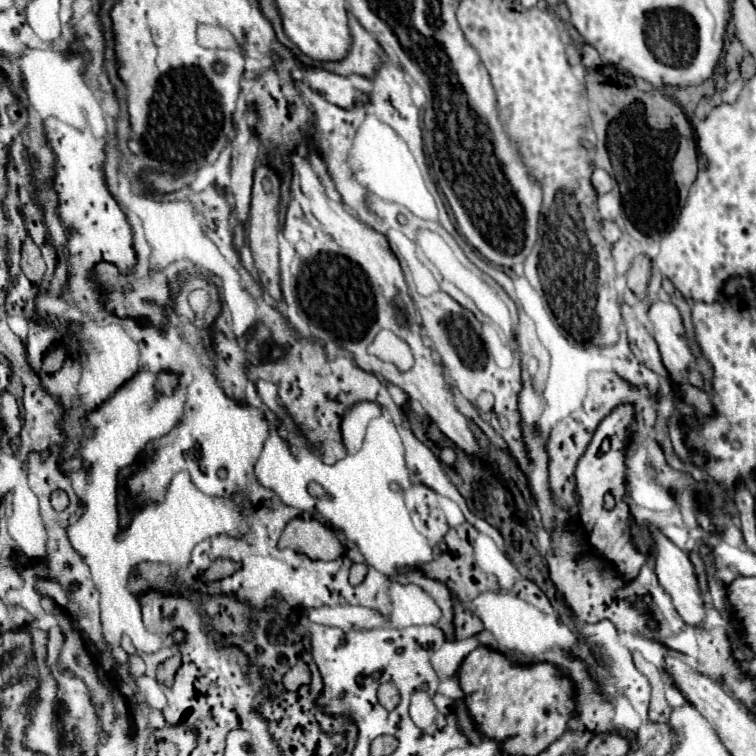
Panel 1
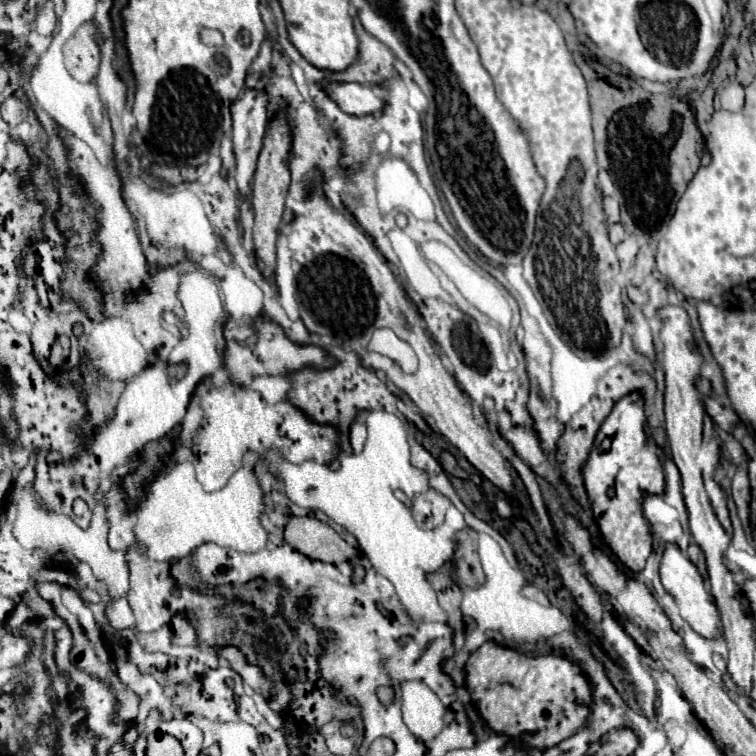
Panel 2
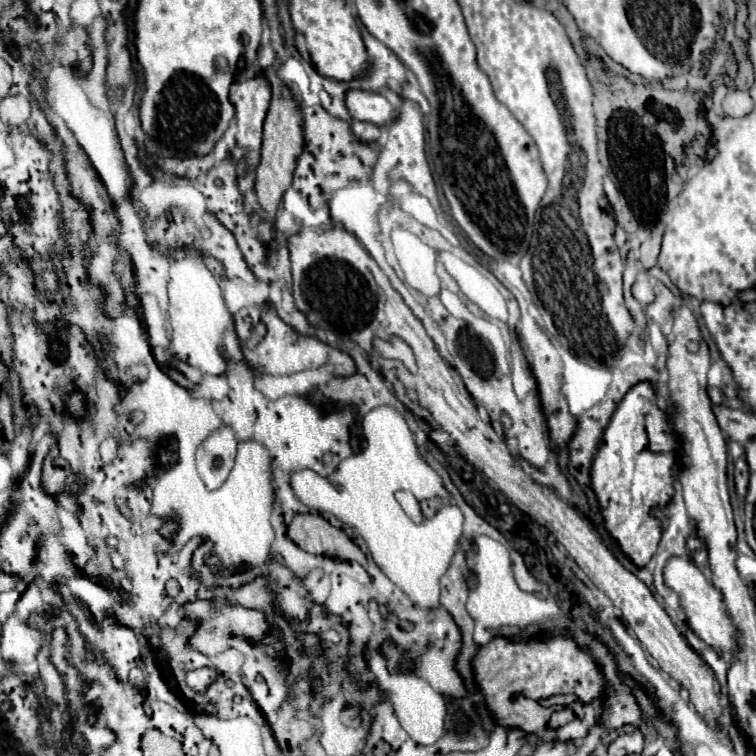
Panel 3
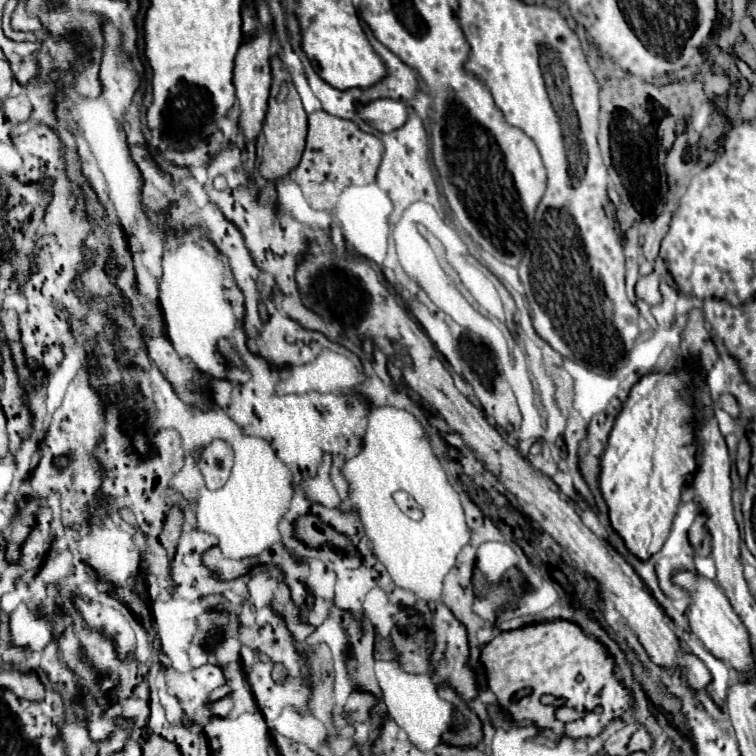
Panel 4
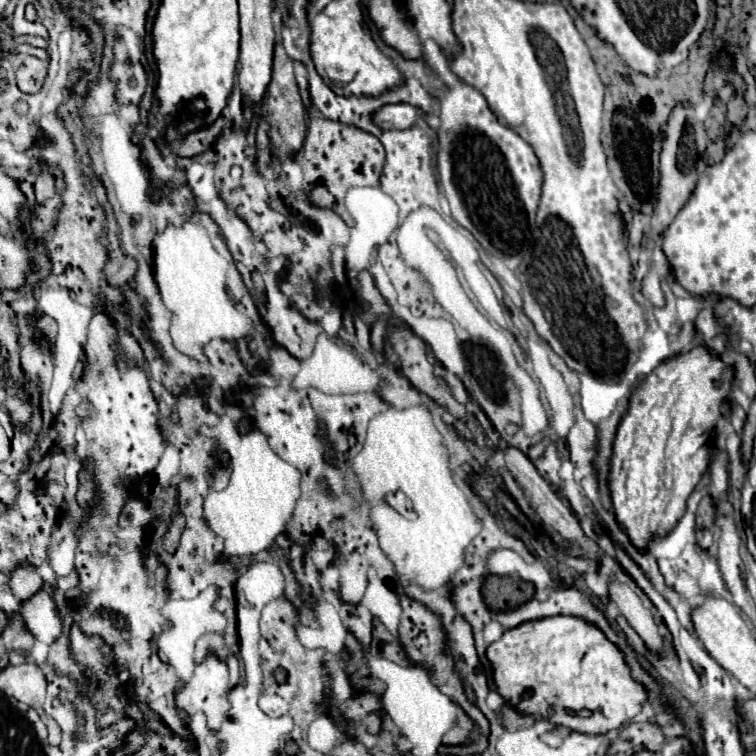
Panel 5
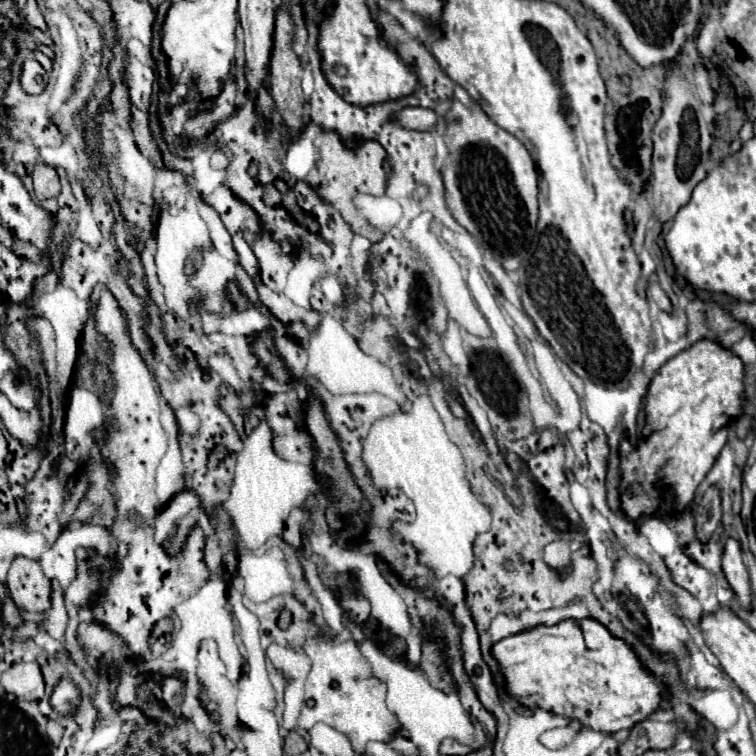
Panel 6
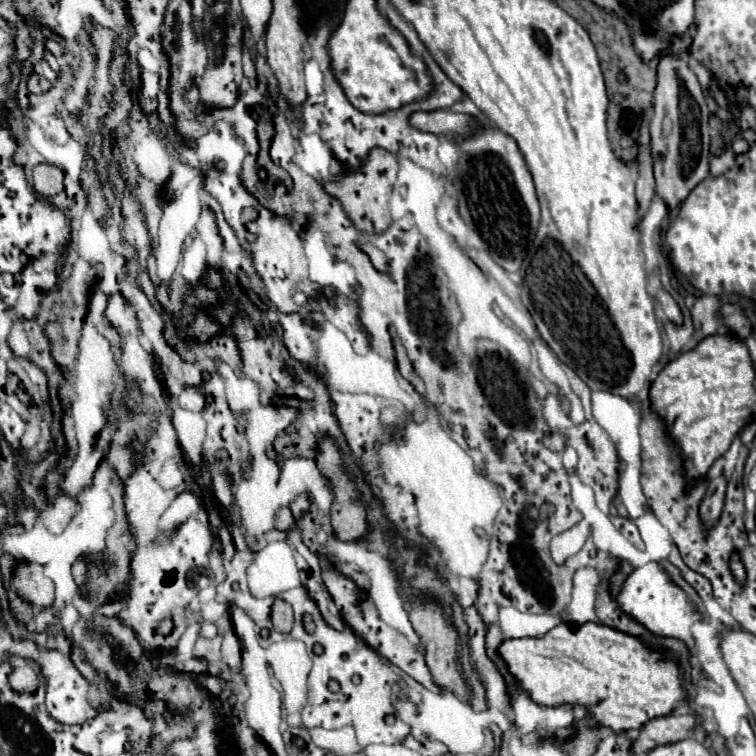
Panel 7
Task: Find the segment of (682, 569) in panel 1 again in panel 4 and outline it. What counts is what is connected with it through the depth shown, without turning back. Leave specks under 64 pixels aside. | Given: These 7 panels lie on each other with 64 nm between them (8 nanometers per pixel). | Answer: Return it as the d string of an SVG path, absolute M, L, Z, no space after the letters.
M692 570L674 572L672 582L690 596L690 604L688 604L690 630L704 642L704 646L716 658L720 658L720 660L728 662L730 666L734 666L734 670L740 672L740 676L752 678L754 676L754 652L752 652L748 632L746 632L744 624L740 622L740 618L736 616L736 612L732 610L732 606L728 604L728 598L718 588L718 584L704 578L704 576L700 576L698 572L692 572Z

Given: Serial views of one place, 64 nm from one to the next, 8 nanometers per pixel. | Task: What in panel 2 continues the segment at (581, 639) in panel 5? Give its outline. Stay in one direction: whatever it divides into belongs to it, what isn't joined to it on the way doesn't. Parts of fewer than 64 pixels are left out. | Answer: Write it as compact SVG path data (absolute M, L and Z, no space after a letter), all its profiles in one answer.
M488 640L470 654L464 672L466 672L466 688L470 692L470 698L476 704L478 714L482 716L486 726L494 732L500 732L524 744L524 748L528 750L532 750L534 746L538 750L556 746L564 738L572 736L584 724L590 712L590 702L592 702L590 684L586 676L582 676L580 668L574 662L570 662L566 656L550 654L550 656L532 658L510 648L500 648L498 644Z

